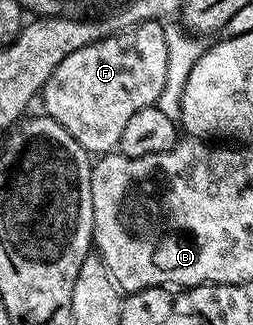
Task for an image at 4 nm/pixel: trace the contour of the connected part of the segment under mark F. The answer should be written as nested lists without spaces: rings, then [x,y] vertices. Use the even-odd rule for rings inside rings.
[[[158,21],[134,25],[124,33],[115,33],[111,37],[101,39],[97,43],[89,43],[89,47],[81,47],[81,51],[73,51],[73,55],[65,55],[61,63],[57,63],[57,71],[47,80],[41,90],[41,102],[46,116],[51,117],[89,155],[102,155],[118,150],[119,140],[129,119],[137,115],[145,107],[158,102],[161,91],[165,87],[165,73],[168,66],[168,48],[165,43],[165,29]]]

